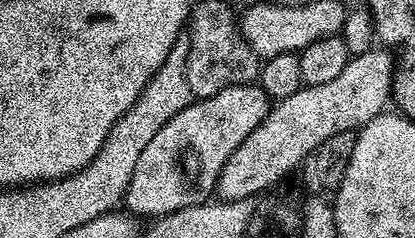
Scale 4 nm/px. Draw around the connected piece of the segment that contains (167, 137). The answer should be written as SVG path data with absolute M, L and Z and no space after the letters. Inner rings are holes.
M254 83L232 85L207 99L194 99L140 153L136 169L132 169L132 181L128 181L125 210L135 217L161 217L207 202L215 194L228 157L264 121L271 106L271 99Z

